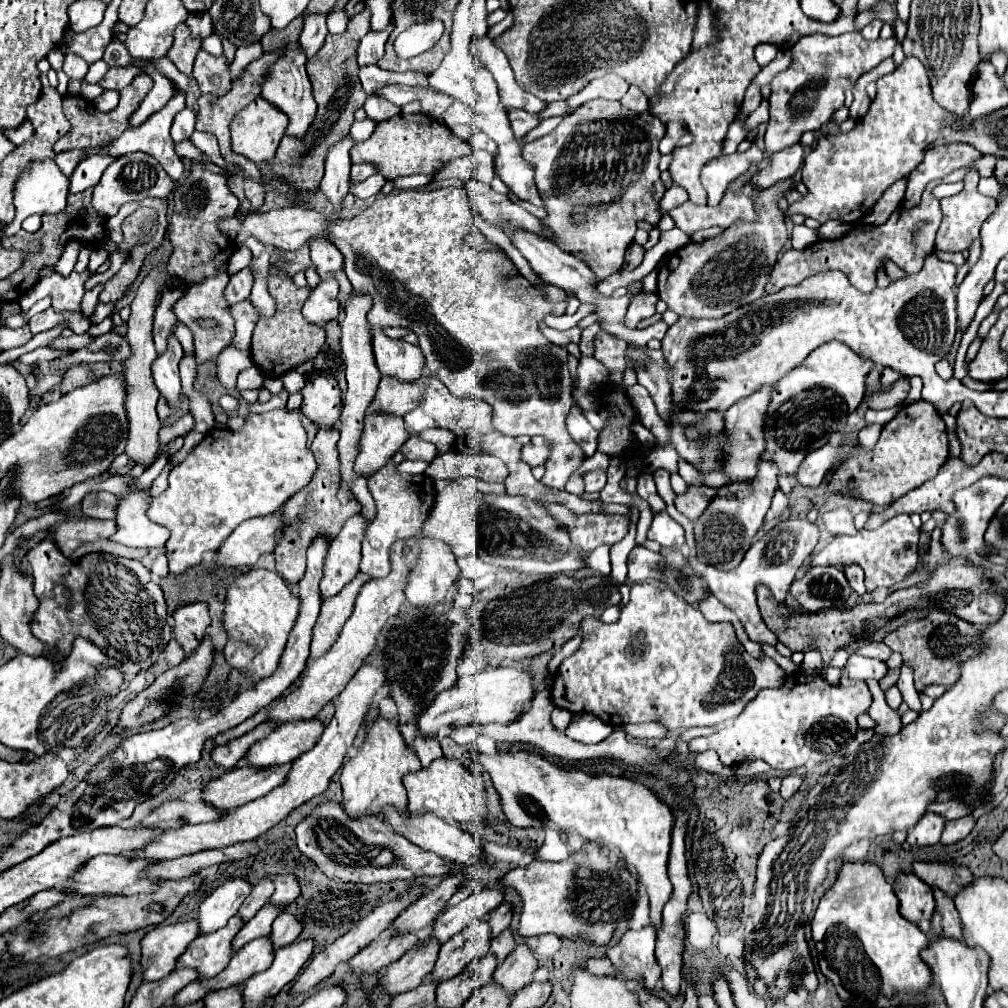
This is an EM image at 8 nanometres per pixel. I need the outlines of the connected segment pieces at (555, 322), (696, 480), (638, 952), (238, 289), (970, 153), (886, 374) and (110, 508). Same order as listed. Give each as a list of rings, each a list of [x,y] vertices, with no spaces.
[[[585,304],[585,306],[579,306],[579,310],[573,314],[573,316],[569,316],[569,314],[563,314],[563,316],[545,316],[545,324],[547,326],[551,326],[551,328],[555,328],[555,330],[567,330],[567,328],[573,328],[583,316],[587,316],[589,312],[593,312],[593,308],[589,306],[589,304]]]
[[[681,457],[679,458],[678,468],[680,476],[688,484],[696,484],[696,485],[703,484],[700,472],[698,472],[693,466],[691,466],[691,464],[689,464],[686,460],[683,460],[683,458]]]
[[[649,924],[645,928],[627,930],[623,938],[609,948],[607,956],[625,978],[643,978],[645,988],[651,990],[661,978],[661,968],[655,960],[657,930]]]
[[[243,268],[241,272],[231,276],[231,280],[225,288],[225,298],[227,298],[229,304],[247,300],[249,294],[251,294],[251,288],[253,288],[253,276],[251,276],[249,268]]]
[[[951,142],[943,146],[935,144],[925,152],[923,162],[909,174],[903,206],[915,206],[921,198],[923,188],[933,178],[943,178],[953,170],[971,166],[979,156],[981,152],[977,152],[971,144],[965,144],[965,142]]]
[[[883,368],[883,372],[881,372],[881,386],[883,386],[883,390],[889,390],[893,386],[893,382],[897,382],[899,378],[901,378],[901,374],[895,372],[893,368]]]
[[[91,492],[81,500],[81,512],[89,518],[115,518],[119,496],[109,492]]]

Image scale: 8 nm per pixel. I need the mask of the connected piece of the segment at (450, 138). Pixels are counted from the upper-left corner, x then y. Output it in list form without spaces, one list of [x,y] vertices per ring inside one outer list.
[[[397,114],[389,120],[377,122],[375,132],[369,140],[359,142],[351,148],[351,162],[363,164],[373,162],[379,166],[387,180],[407,174],[433,174],[443,162],[469,154],[469,144],[457,138],[447,126],[439,124],[425,114]]]

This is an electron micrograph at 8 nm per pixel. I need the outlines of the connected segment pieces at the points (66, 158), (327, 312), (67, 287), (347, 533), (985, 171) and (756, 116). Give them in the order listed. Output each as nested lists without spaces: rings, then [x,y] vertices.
[[[67,150],[67,152],[61,152],[61,154],[57,154],[55,162],[61,168],[61,172],[69,178],[69,176],[73,176],[73,168],[77,168],[77,164],[83,160],[85,152],[87,150]]]
[[[325,280],[317,288],[311,290],[307,302],[303,304],[303,316],[313,324],[327,324],[329,320],[337,318],[341,310],[339,304],[339,286],[337,282]]]
[[[71,272],[69,276],[61,274],[51,274],[49,278],[39,280],[33,288],[29,288],[21,302],[23,310],[29,310],[35,302],[41,298],[49,296],[53,300],[53,308],[57,312],[79,312],[81,310],[81,300],[85,296],[85,282],[91,278],[91,272]]]
[[[359,512],[343,524],[341,532],[331,542],[321,580],[323,598],[341,592],[341,588],[357,576],[361,562],[361,536],[365,534],[365,528],[369,528],[369,520]]]
[[[983,155],[976,163],[975,167],[981,177],[988,178],[993,176],[996,158],[992,155]]]
[[[765,98],[765,100],[761,102],[761,106],[747,118],[745,126],[747,126],[749,130],[753,130],[755,126],[759,126],[761,122],[767,122],[767,120],[769,120],[769,100]]]

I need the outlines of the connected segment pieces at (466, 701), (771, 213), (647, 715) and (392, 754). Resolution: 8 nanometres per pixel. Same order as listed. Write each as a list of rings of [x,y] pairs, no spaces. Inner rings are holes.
[[[487,668],[475,676],[463,676],[453,688],[439,692],[435,700],[417,716],[417,728],[421,736],[437,736],[441,726],[465,726],[465,724],[507,724],[517,720],[531,704],[533,682],[527,670],[517,668]]]
[[[783,180],[761,192],[755,202],[759,210],[757,222],[735,222],[715,238],[707,238],[701,244],[689,242],[673,252],[661,266],[657,284],[657,294],[667,308],[689,318],[721,318],[761,298],[777,254],[787,242],[785,218],[775,200],[793,190],[793,184],[793,180]]]
[[[647,582],[631,586],[631,598],[615,624],[605,624],[601,618],[587,618],[581,622],[579,636],[583,638],[579,650],[561,662],[561,676],[559,670],[555,674],[551,686],[553,704],[559,704],[559,708],[569,710],[571,714],[591,712],[611,726],[651,720],[665,724],[669,732],[681,732],[693,726],[713,726],[739,716],[761,688],[781,688],[787,676],[767,654],[761,658],[749,656],[735,638],[731,622],[707,622],[697,608],[685,604],[673,590],[661,590]],[[557,684],[563,686],[563,694],[559,696]]]
[[[377,718],[371,726],[367,726],[367,738],[359,754],[343,764],[341,784],[345,812],[349,814],[349,818],[379,816],[387,806],[395,806],[397,812],[407,812],[407,792],[403,786],[403,776],[417,770],[421,770],[421,762],[407,748],[401,732],[397,730],[397,722]]]

